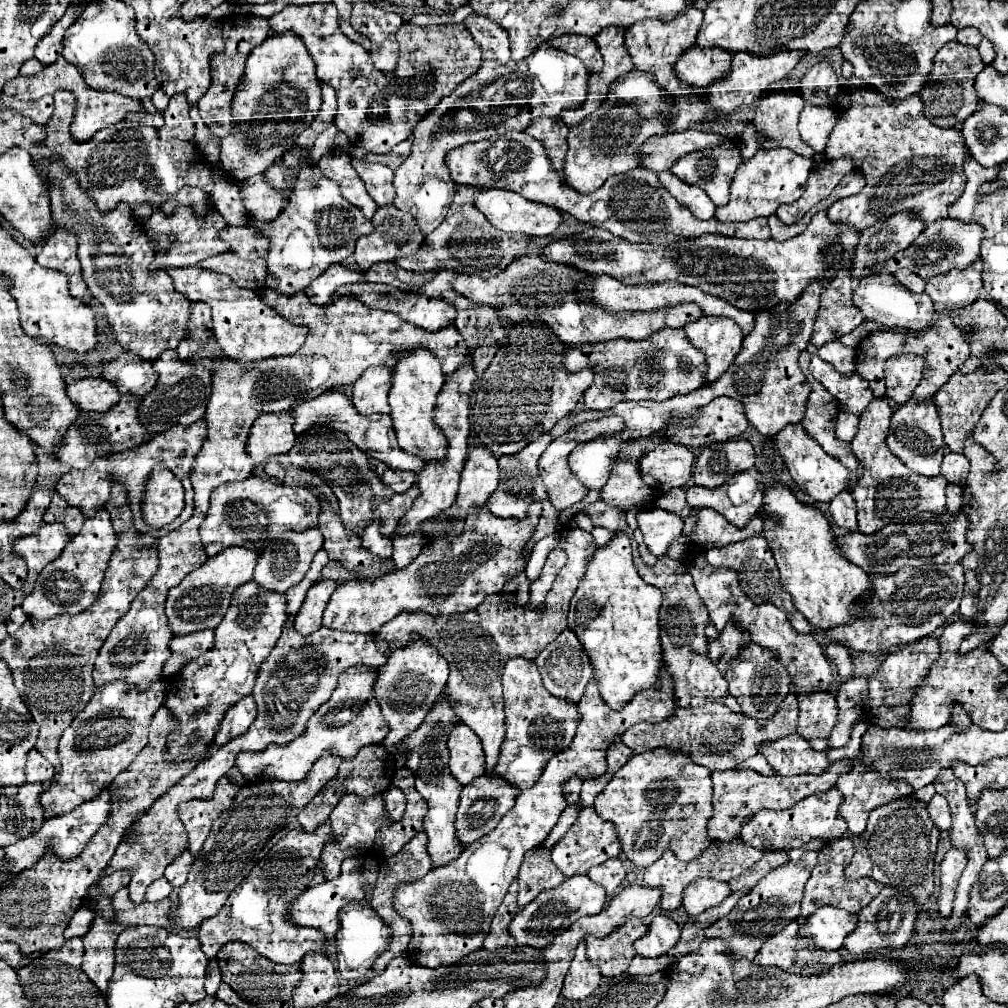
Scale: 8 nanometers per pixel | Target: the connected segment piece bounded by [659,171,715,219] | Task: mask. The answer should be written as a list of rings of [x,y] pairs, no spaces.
[[[671,171],[659,173],[661,185],[679,201],[679,205],[687,207],[695,217],[699,219],[711,219],[715,215],[715,205],[707,197],[703,189],[697,189],[697,185],[689,185],[681,179],[677,179]]]

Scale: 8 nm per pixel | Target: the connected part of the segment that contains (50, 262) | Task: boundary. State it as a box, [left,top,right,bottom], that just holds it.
[37,227,87,299]

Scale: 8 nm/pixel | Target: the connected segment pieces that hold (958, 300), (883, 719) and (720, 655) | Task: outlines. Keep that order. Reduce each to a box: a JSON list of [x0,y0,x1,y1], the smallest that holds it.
[[925,261,983,313],[869,637,939,729],[707,621,751,675]]

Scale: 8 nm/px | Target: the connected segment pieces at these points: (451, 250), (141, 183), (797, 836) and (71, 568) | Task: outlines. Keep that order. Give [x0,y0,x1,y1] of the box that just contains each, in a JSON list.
[[395,185,531,277],[33,91,209,213],[741,787,847,851],[21,511,117,619]]

